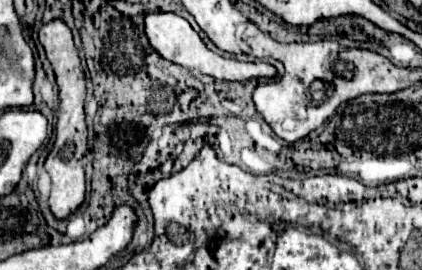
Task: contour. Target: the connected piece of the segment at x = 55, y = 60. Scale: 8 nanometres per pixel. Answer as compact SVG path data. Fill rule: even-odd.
M54 19L46 23L40 33L40 43L46 51L48 61L52 63L56 83L60 89L60 105L58 105L58 123L56 123L56 141L52 151L48 153L44 167L48 175L52 177L52 193L48 199L50 211L56 219L66 219L72 211L76 211L86 195L86 181L84 181L84 167L82 167L82 157L88 151L86 145L86 121L84 121L84 95L86 95L86 79L84 79L84 69L80 65L78 51L72 41L70 29L64 25L64 21Z

